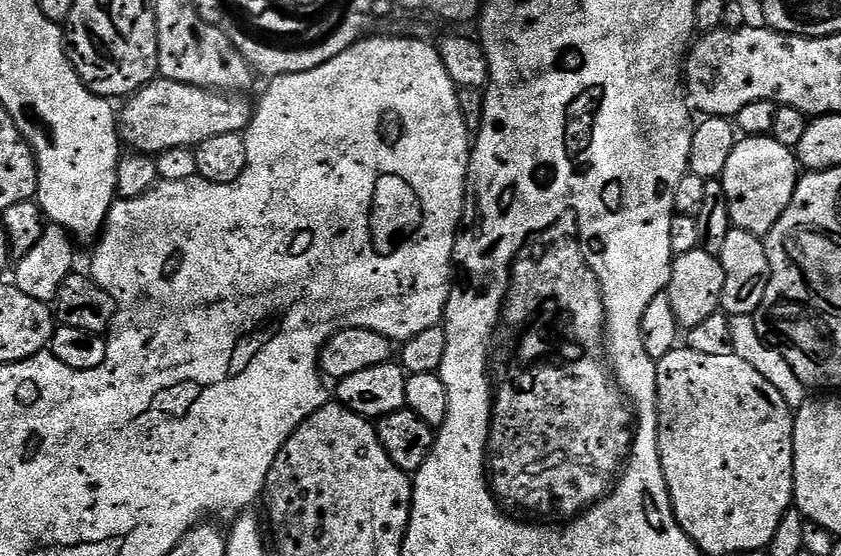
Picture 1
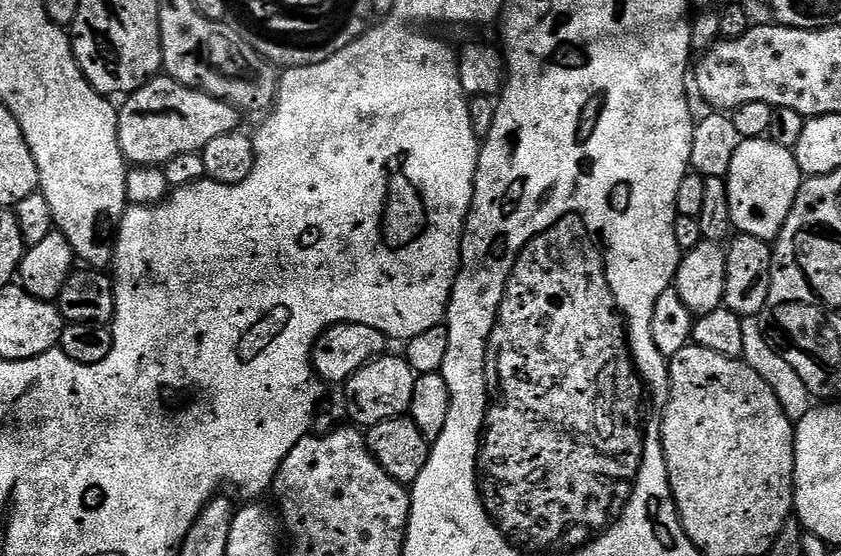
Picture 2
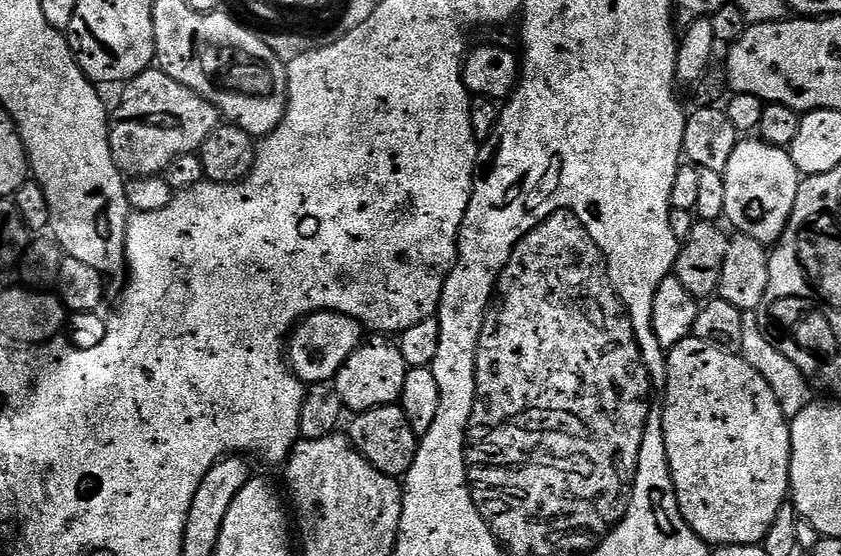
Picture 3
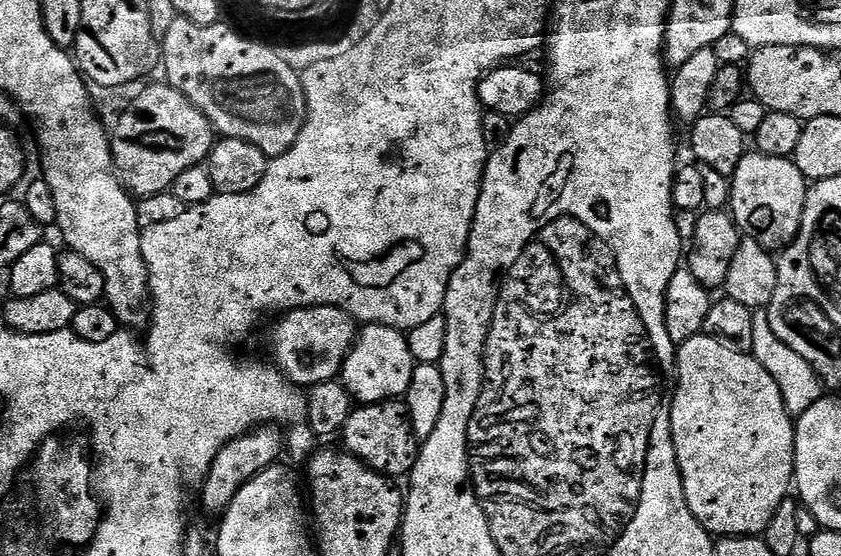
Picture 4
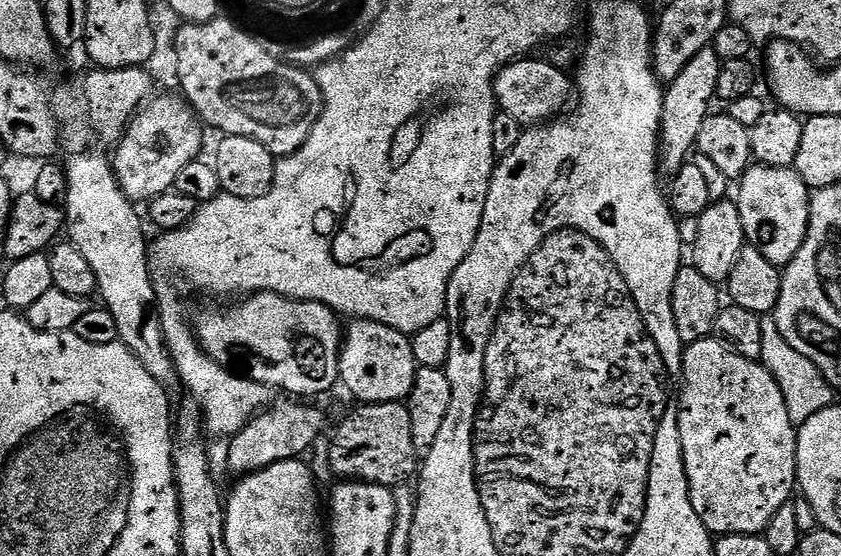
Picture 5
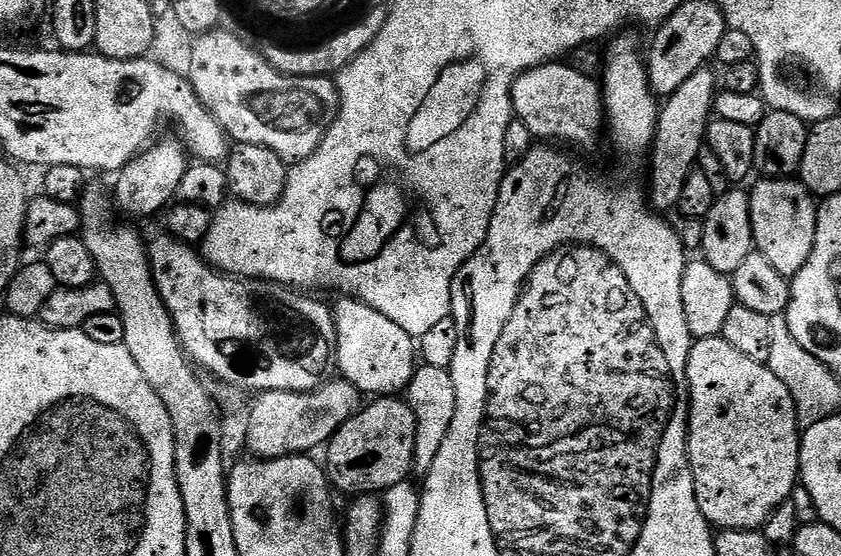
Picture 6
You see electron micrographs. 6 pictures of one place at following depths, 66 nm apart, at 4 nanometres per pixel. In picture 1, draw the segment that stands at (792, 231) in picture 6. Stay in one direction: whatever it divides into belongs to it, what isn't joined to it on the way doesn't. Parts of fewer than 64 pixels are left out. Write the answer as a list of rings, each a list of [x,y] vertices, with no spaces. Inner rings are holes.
[[[745,135],[737,139],[722,177],[724,197],[728,200],[728,213],[733,225],[753,232],[758,237],[767,237],[774,222],[778,222],[792,200],[798,179],[796,168],[798,169],[798,157],[795,151],[782,142],[773,140],[771,135]]]

